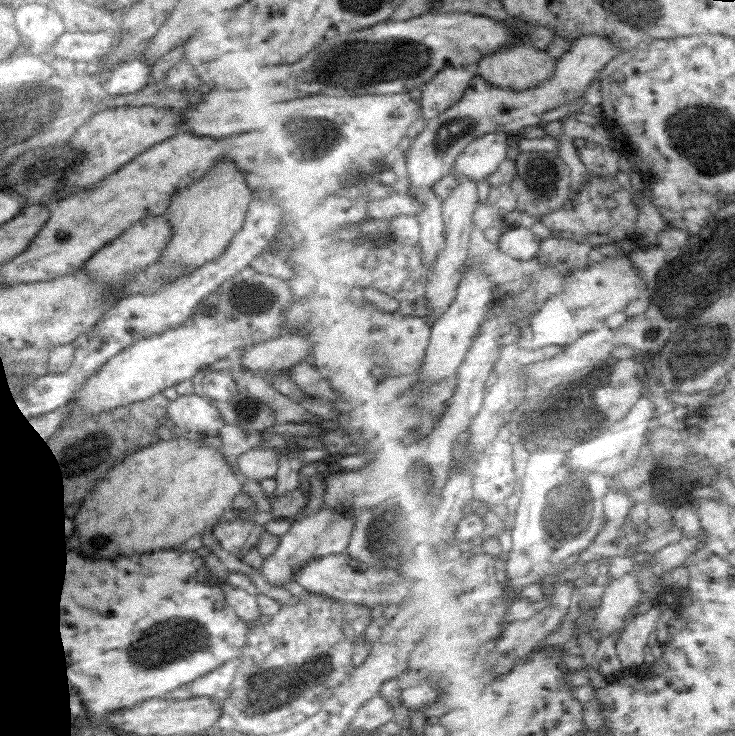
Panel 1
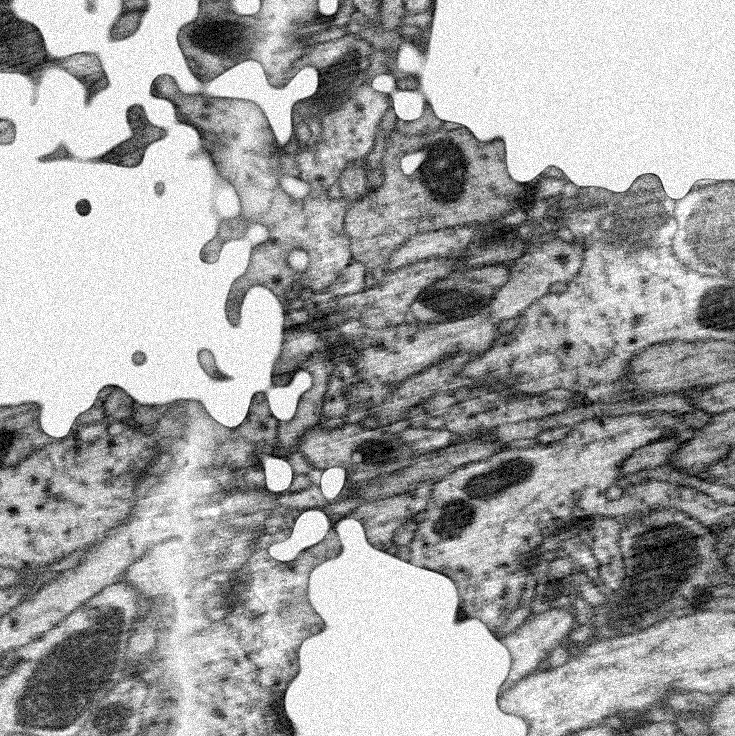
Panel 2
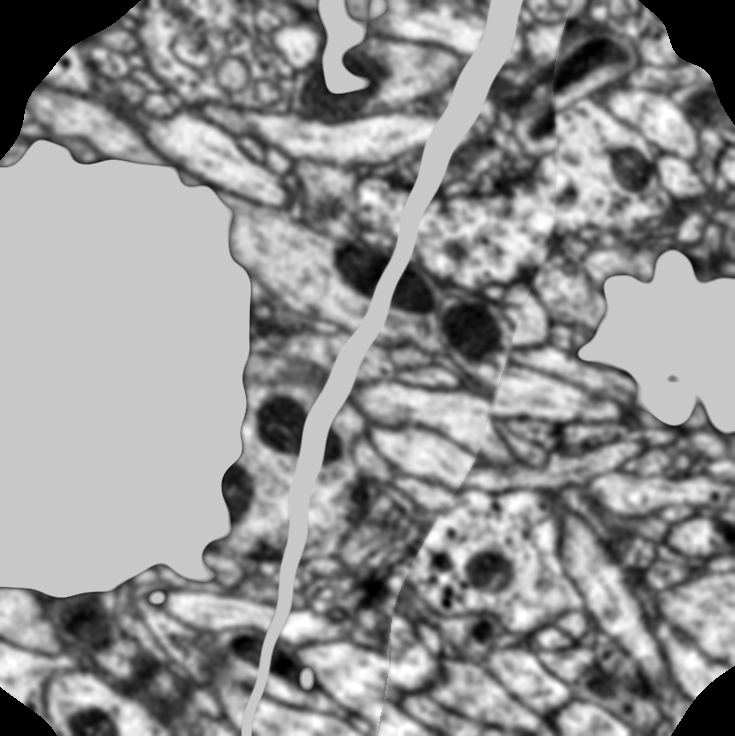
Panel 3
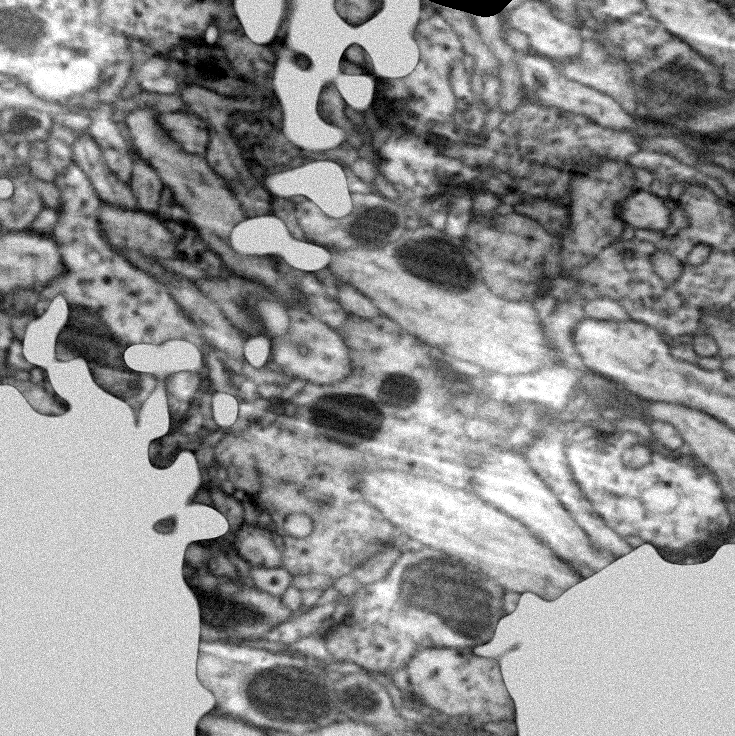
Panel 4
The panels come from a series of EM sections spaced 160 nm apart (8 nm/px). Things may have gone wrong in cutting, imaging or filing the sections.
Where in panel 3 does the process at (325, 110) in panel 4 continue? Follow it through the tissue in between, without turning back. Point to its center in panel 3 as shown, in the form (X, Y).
(571, 299)

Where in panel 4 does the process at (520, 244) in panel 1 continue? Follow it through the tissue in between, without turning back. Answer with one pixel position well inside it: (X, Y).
(254, 543)

